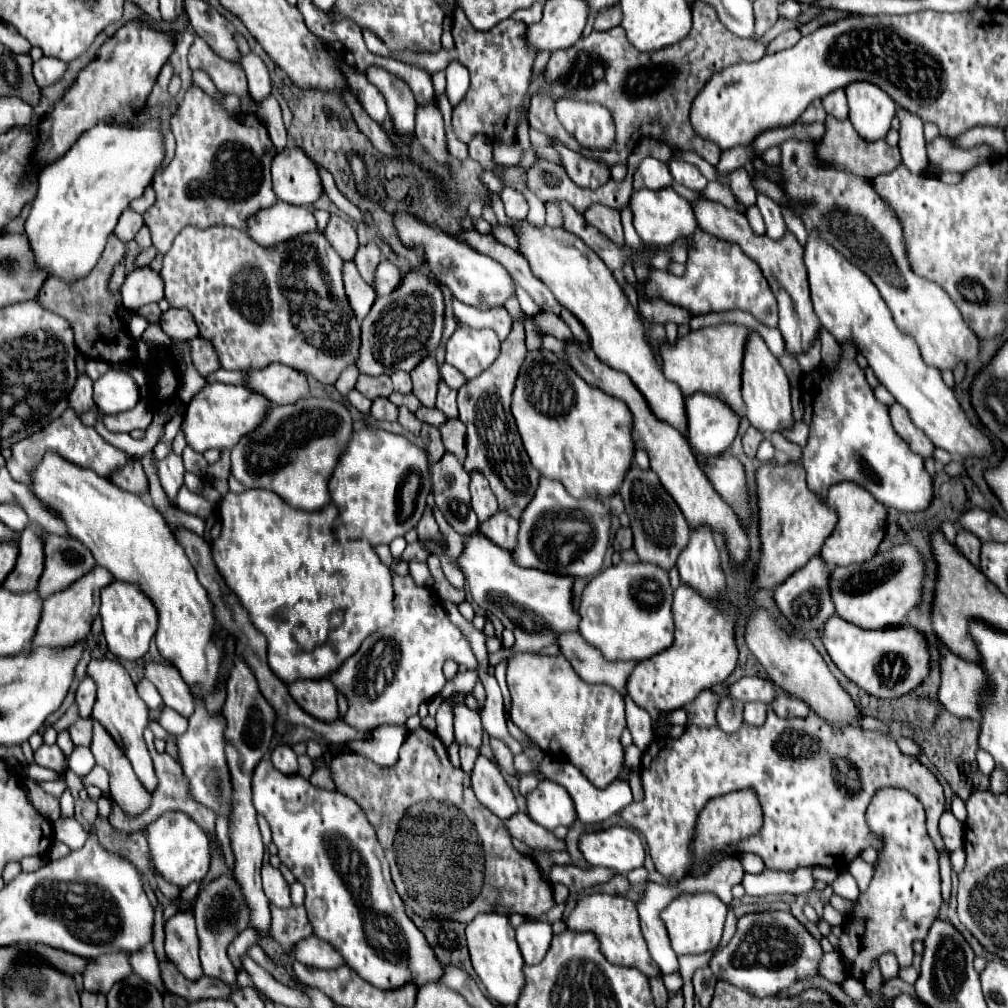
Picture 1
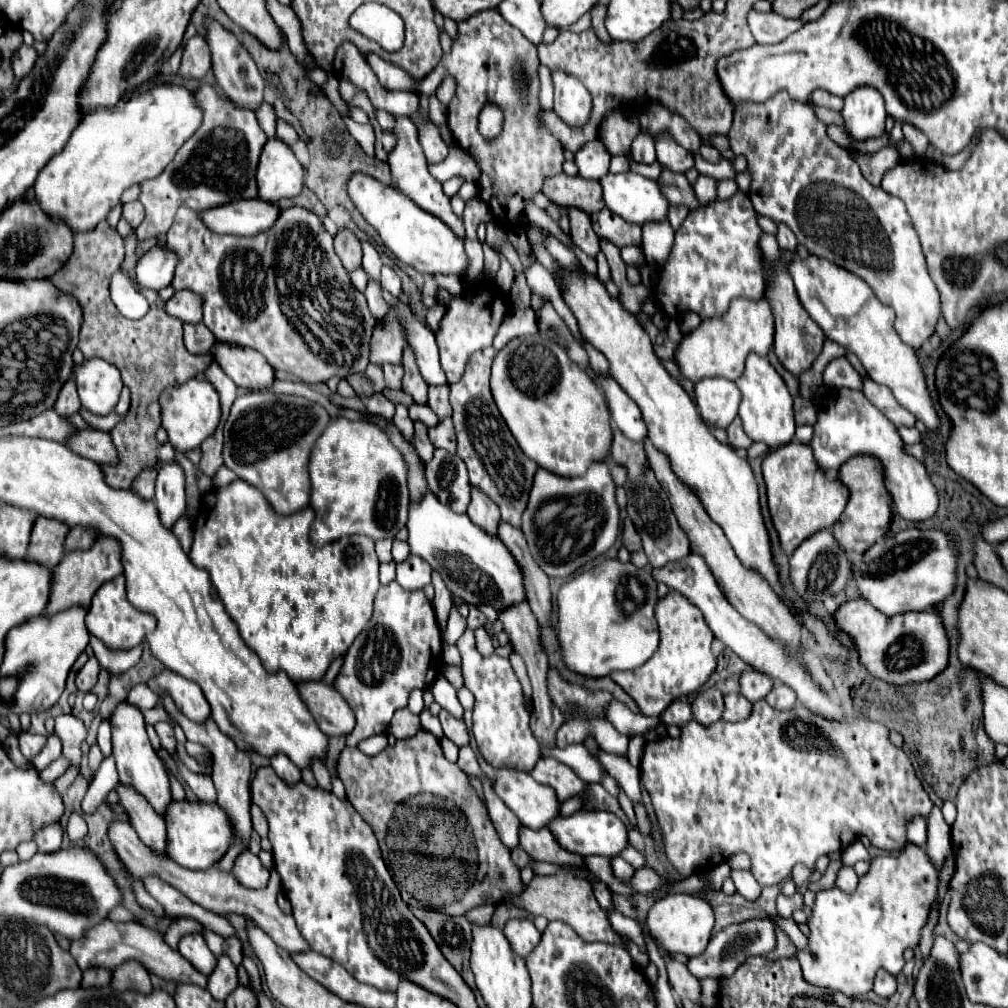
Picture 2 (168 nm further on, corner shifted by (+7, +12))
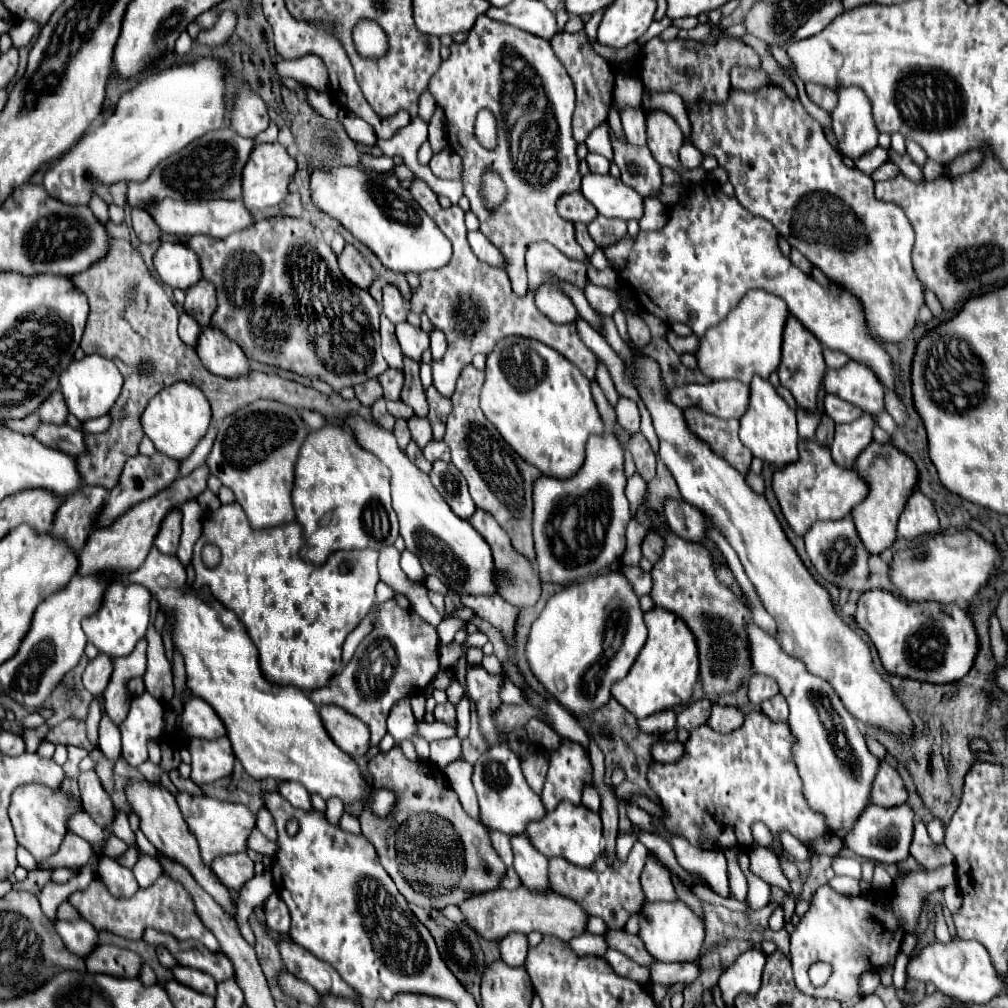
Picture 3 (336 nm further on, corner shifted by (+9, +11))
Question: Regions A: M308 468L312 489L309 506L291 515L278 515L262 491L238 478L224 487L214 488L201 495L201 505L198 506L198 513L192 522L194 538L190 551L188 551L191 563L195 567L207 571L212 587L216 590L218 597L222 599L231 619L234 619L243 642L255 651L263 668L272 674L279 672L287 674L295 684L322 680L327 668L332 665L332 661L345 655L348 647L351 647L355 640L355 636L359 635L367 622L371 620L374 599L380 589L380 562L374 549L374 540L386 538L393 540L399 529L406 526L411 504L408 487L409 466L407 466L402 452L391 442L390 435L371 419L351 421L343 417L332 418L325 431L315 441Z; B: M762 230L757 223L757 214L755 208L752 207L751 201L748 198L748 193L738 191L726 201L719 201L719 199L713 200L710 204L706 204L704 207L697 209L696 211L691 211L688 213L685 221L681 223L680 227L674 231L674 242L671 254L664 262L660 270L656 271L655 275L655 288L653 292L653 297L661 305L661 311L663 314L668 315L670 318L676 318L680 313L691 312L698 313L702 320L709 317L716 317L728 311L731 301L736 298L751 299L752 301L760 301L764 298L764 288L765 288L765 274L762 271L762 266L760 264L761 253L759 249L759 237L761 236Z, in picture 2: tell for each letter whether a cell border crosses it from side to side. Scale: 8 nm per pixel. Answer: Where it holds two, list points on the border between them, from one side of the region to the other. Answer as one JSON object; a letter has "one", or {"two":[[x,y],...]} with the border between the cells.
{"A":{"two":[[309,506],[314,510],[309,538],[315,544],[321,545],[355,533],[373,540]]},"B":"one"}

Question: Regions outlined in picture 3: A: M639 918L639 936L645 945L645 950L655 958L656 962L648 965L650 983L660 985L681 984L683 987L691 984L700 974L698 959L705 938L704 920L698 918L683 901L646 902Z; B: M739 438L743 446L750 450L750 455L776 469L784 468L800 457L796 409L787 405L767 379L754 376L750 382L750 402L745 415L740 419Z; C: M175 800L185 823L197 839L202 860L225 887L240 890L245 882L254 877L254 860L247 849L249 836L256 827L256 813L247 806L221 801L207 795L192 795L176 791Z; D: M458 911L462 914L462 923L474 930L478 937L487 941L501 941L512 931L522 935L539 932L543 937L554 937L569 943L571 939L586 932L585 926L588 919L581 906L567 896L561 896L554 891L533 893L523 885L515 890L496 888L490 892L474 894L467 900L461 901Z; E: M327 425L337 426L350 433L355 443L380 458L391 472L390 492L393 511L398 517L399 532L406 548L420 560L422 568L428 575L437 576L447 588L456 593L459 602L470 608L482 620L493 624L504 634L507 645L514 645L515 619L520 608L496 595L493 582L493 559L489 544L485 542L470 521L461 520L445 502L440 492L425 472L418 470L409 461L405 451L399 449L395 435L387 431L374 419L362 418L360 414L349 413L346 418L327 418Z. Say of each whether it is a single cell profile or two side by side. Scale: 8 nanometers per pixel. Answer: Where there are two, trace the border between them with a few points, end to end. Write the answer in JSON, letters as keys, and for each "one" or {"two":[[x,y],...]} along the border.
{"A":{"two":[[656,961],[677,962],[697,961]]},"B":"one","C":{"two":[[248,852],[241,851],[217,855],[210,862],[210,865]]},"D":"one","E":{"two":[[456,593],[490,593],[495,595]]}}

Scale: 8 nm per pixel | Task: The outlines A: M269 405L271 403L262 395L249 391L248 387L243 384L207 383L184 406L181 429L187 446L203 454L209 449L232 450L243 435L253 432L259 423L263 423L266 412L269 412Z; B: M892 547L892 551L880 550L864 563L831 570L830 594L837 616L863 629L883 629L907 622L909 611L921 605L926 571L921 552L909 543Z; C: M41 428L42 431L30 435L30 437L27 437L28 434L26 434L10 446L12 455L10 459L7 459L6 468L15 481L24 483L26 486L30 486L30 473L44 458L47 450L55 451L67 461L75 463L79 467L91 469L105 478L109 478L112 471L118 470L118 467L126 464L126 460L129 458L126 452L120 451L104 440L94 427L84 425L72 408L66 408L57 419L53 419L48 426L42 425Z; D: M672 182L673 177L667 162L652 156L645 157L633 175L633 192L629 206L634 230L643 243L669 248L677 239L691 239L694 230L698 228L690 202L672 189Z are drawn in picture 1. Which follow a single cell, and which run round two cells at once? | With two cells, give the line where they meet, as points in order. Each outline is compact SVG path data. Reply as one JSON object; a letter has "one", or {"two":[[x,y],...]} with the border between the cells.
{"A":"one","B":"one","C":"one","D":{"two":[[670,187],[665,186],[657,189],[642,187],[633,190]]}}

